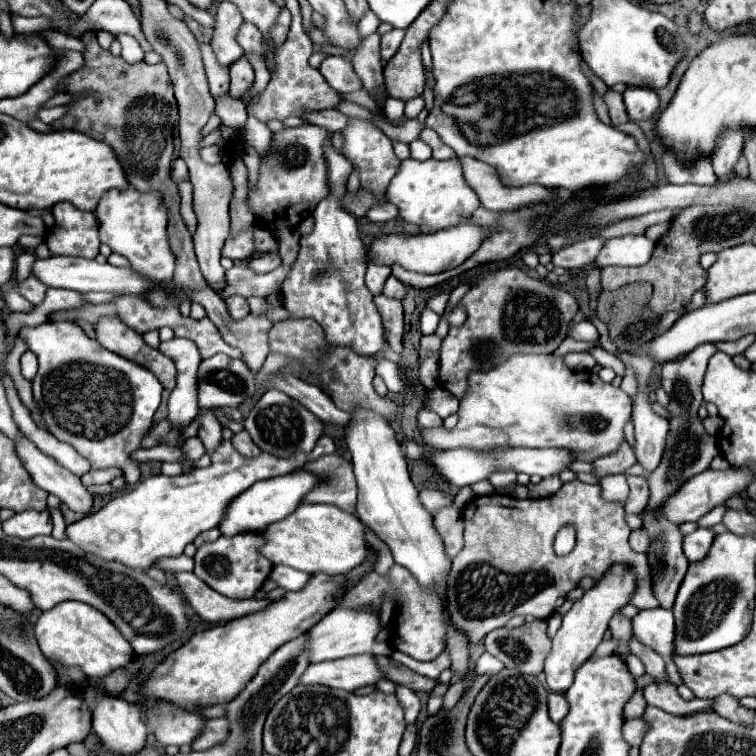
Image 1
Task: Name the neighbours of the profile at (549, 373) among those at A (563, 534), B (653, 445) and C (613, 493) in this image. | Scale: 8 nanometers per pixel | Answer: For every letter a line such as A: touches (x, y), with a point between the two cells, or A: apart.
A: apart
B: touches (631, 408)
C: apart

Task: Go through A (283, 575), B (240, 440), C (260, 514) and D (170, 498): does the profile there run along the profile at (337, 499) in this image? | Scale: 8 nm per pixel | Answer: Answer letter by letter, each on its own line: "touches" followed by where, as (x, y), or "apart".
A: apart
B: apart
C: touches (317, 482)
D: touches (318, 458)

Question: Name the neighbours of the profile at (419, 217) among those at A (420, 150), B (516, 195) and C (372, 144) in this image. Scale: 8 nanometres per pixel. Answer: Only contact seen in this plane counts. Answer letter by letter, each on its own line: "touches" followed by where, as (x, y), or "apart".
A: touches (418, 159)
B: touches (468, 183)
C: touches (391, 178)

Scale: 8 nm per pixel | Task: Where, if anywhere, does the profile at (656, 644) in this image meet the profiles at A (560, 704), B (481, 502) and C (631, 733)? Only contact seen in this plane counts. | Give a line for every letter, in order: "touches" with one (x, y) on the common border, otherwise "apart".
A: apart
B: touches (649, 608)
C: apart

